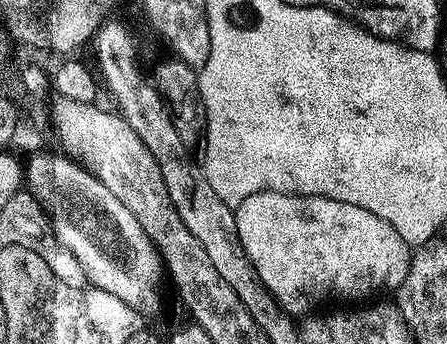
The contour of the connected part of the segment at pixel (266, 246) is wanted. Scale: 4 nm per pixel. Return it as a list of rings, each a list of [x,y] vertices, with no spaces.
[[[262,191],[245,197],[234,208],[237,231],[253,267],[269,293],[283,306],[288,316],[307,317],[326,299],[367,301],[378,291],[398,292],[409,273],[413,254],[401,233],[369,209],[346,203],[332,195],[290,195],[284,191]]]

